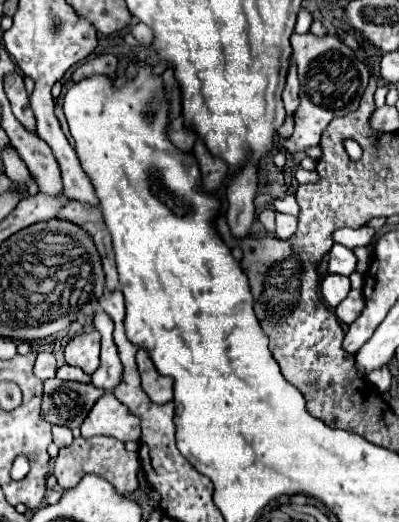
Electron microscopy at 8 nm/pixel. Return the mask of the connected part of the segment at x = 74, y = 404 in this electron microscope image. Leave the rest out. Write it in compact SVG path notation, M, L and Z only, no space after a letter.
M48 379L44 383L44 401L42 401L42 417L52 425L64 427L80 427L88 417L94 403L104 395L92 383L76 383L76 381L60 381Z

